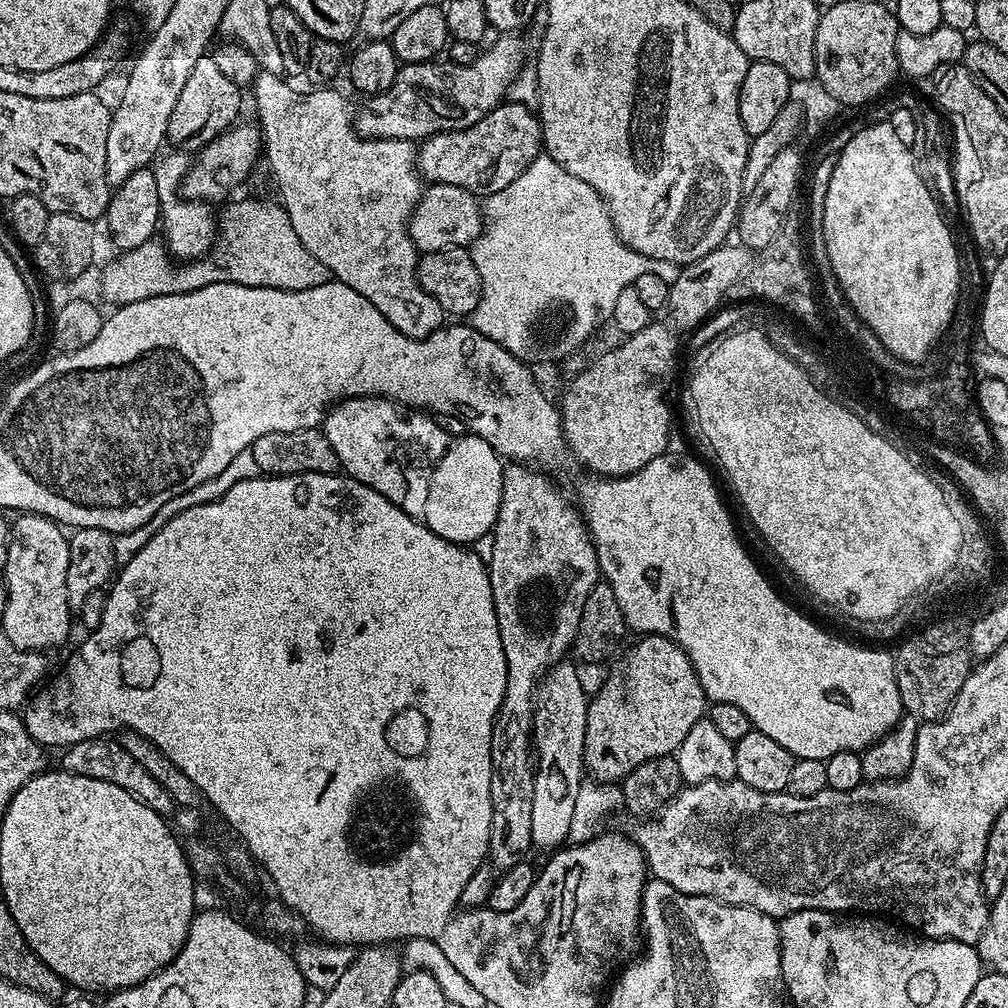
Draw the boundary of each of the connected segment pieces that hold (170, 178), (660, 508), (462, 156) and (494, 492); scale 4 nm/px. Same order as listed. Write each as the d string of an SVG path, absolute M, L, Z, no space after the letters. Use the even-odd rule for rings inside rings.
M172 150L169 153L169 156L161 155L152 168L154 182L158 182L162 240L169 253L177 261L198 260L200 257L205 256L216 242L218 235L216 216L212 213L213 205L211 203L199 200L185 200L182 195L184 175L188 173L190 167L189 153L179 150Z
M665 454L646 462L642 470L629 476L619 478L588 478L580 484L580 500L578 511L584 517L588 526L588 534L592 537L592 545L598 558L600 575L603 583L614 590L614 598L618 598L618 606L622 606L624 623L636 634L649 636L665 636L675 642L690 658L694 670L698 674L698 682L702 682L705 697L712 704L730 702L738 706L750 718L753 729L778 742L778 746L786 746L790 754L797 760L814 758L815 760L829 760L839 752L859 752L877 744L882 737L900 721L904 712L904 703L898 694L896 681L896 662L891 651L883 652L880 648L863 648L860 644L851 644L848 640L839 640L831 636L824 628L819 628L808 616L803 616L792 604L787 604L776 593L776 588L760 573L758 565L752 561L750 553L744 549L742 541L736 537L736 528L732 525L732 516L712 481L712 476L692 456L672 456Z
M505 102L498 105L494 110L490 110L490 114L486 114L486 118L482 118L478 122L474 122L474 126L463 128L457 132L439 132L433 136L429 136L427 140L419 145L416 154L416 170L428 184L449 184L450 186L462 186L462 190L472 192L478 198L487 198L492 196L498 190L506 190L506 186L510 186L510 182L514 182L514 178L518 178L518 174L522 174L529 166L530 162L534 162L534 158L541 155L542 137L540 135L540 118L533 109L527 108L526 105L515 104L513 102Z
M356 396L352 400L343 399L333 404L328 410L328 415L324 417L322 430L326 434L330 446L334 446L334 454L338 454L341 469L353 480L370 486L378 494L382 494L387 500L394 502L407 516L413 516L415 520L419 520L420 523L426 525L431 532L438 534L438 538L449 540L452 544L472 546L475 545L475 540L482 539L484 535L487 537L495 529L498 510L502 502L505 465L502 463L502 457L490 446L490 442L471 434L455 436L454 433L447 432L442 425L435 424L435 422L440 423L433 419L431 415L415 408L406 408L403 404L396 403L395 400L384 400L381 396Z

